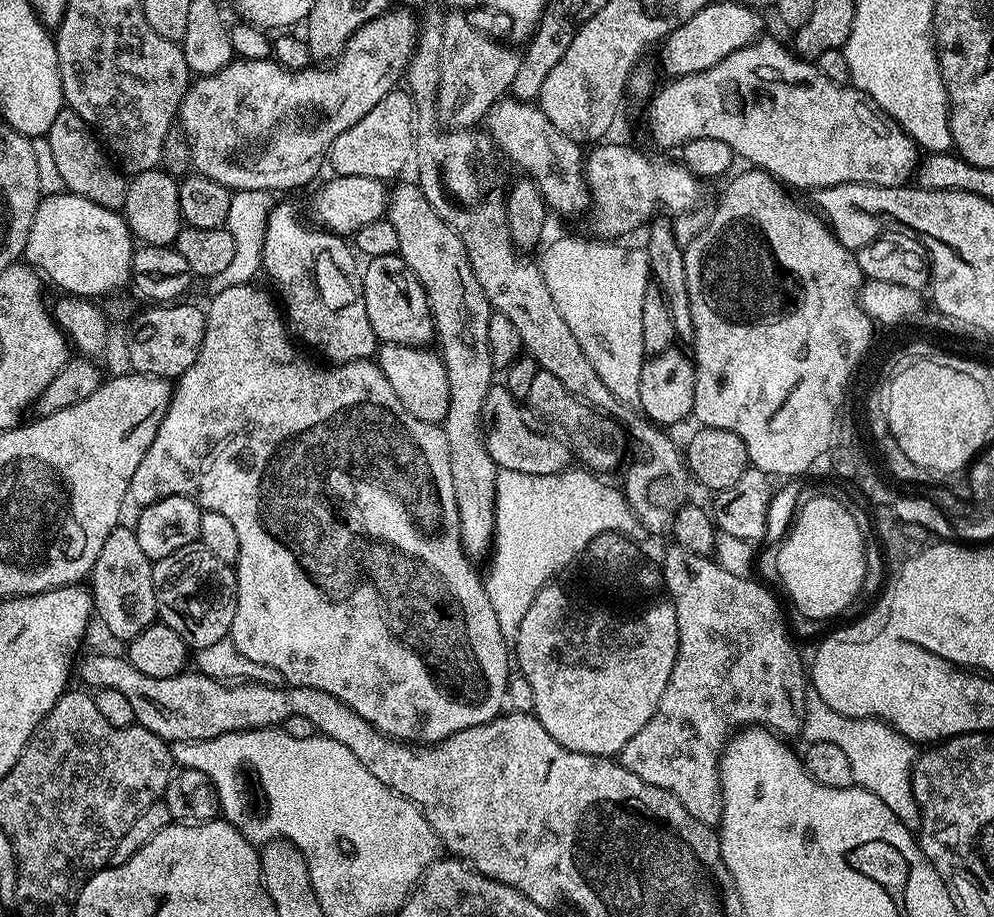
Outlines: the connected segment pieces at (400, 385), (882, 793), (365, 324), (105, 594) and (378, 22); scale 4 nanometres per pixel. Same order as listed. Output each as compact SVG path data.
M381 343L378 363L386 382L390 382L390 390L394 390L397 405L422 422L440 426L450 406L450 386L443 359L435 351L428 351L432 350L409 348L406 344Z
M808 694L802 704L802 733L808 744L834 742L846 753L850 770L854 770L854 785L878 794L882 803L894 813L894 818L908 828L921 827L922 813L912 789L912 767L916 764L918 748L886 719L869 716L847 716L838 710L830 710L826 702L815 694Z
M276 204L271 209L268 225L264 231L263 271L268 271L269 278L276 283L287 323L297 337L300 335L310 347L317 348L324 355L330 356L329 359L334 362L363 360L371 357L377 351L378 341L370 326L370 318L366 314L366 302L361 285L358 283L357 257L349 245L349 249L344 245L347 244L345 237L324 230L315 231L311 232L308 228L302 228L296 222L288 205L277 206Z
M117 526L110 538L106 538L106 546L102 546L90 573L90 591L98 620L100 616L105 630L116 640L131 642L157 623L158 613L152 586L153 561L142 554L135 531L124 527Z
M389 11L387 14L381 14L374 20L363 24L347 41L344 48L331 61L329 68L314 68L307 66L305 68L283 68L277 64L275 59L266 60L241 60L233 59L232 63L225 65L224 68L211 72L206 76L197 75L195 79L189 83L187 89L180 100L178 111L178 124L184 127L184 136L188 139L186 142L186 156L192 159L192 164L197 173L206 178L210 178L214 182L218 182L222 186L233 190L252 191L260 190L271 194L277 192L288 192L291 188L300 188L303 184L308 184L320 172L320 167L325 167L326 157L332 148L334 138L338 138L338 134L342 134L346 130L350 130L350 126L354 126L362 118L366 118L366 114L370 114L370 110L374 110L374 106L378 106L378 102L382 102L382 98L387 92L393 91L397 87L396 84L396 68L403 69L407 65L410 55L414 50L412 44L412 34L414 28L412 20L404 12Z

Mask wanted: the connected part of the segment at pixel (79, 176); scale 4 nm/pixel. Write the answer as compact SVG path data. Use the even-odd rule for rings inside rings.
M65 106L60 109L58 118L54 118L46 139L50 146L50 154L54 154L54 163L58 165L58 174L62 174L62 182L67 191L73 196L81 196L92 201L101 209L123 209L128 189L125 177L121 169L114 166L96 133L73 108Z

